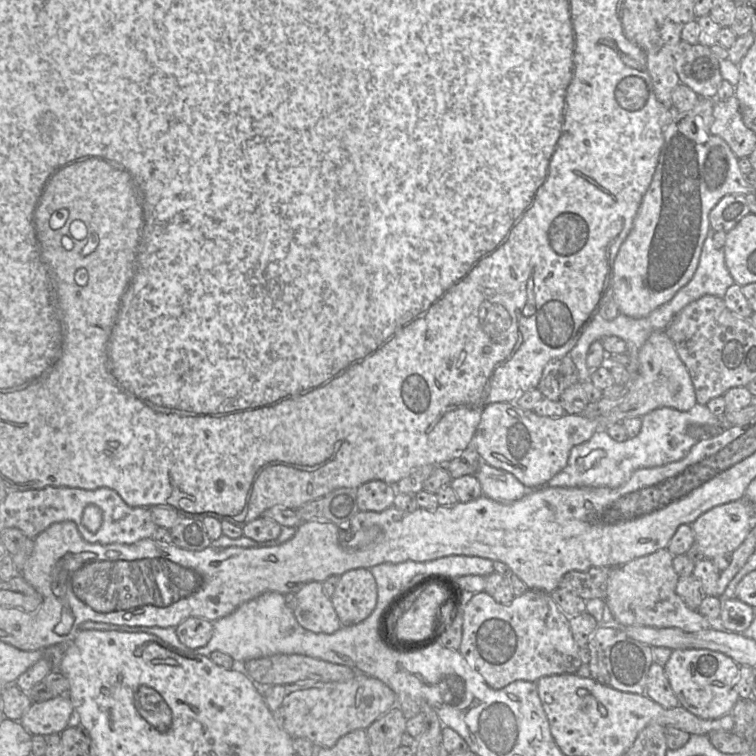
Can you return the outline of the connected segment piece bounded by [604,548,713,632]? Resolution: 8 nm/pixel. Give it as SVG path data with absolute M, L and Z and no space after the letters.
M664 548L610 570L604 601L616 626L679 628L685 632L698 632L712 627L712 621L697 610L690 609L677 594L679 576L673 568L673 558Z

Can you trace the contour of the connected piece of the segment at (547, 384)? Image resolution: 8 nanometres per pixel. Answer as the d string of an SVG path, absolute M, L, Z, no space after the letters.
M570 354L550 360L544 367L537 388L552 401L558 401L561 394L579 381L579 371Z

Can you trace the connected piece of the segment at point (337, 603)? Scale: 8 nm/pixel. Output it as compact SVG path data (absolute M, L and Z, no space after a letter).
M357 568L341 575L330 598L343 627L356 625L374 611L378 590L370 568Z

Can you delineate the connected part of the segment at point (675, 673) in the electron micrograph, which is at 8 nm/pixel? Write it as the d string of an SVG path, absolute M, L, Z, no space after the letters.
M676 649L663 666L679 704L702 719L715 719L731 712L738 701L736 679L740 666L721 652L708 649Z

